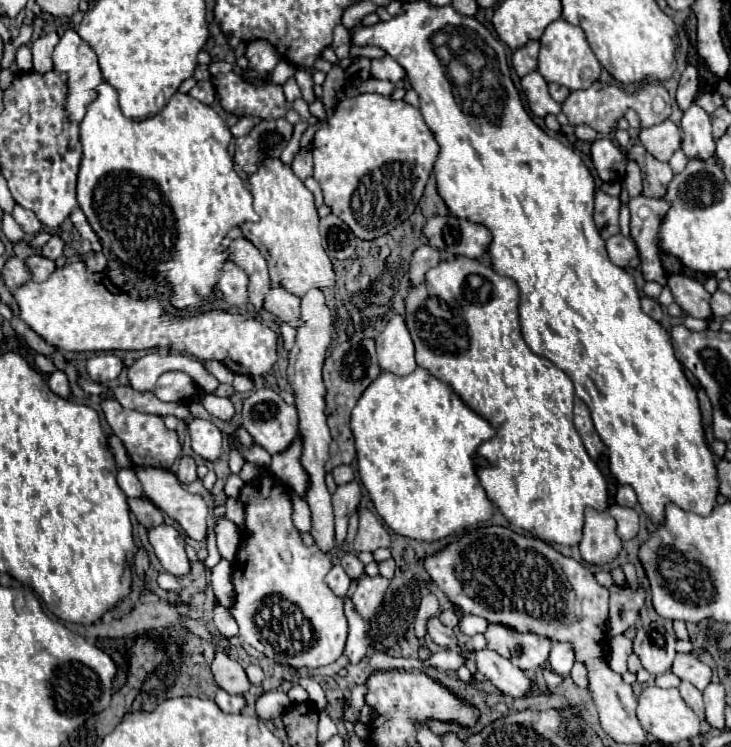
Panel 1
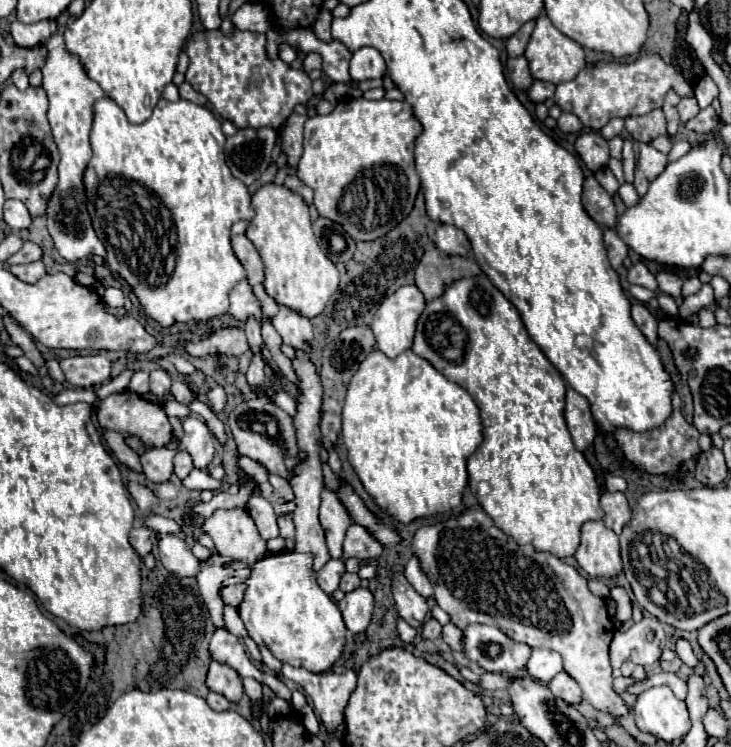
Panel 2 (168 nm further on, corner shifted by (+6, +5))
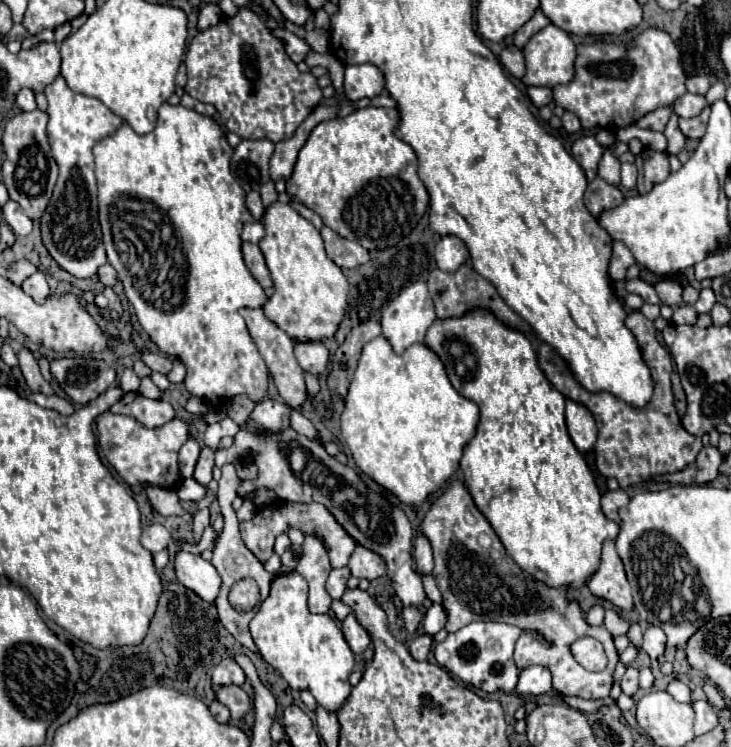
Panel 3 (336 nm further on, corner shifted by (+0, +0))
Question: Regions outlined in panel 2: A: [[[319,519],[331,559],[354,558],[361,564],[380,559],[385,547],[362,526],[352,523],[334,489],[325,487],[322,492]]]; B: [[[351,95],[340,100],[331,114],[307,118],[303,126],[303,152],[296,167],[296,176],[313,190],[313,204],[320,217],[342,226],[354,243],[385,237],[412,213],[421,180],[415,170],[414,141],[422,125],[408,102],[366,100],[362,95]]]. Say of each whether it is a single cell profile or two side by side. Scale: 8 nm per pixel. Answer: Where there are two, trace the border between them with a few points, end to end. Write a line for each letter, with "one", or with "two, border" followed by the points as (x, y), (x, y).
A: two, border (352, 523), (345, 531), (342, 543), (343, 558)
B: one

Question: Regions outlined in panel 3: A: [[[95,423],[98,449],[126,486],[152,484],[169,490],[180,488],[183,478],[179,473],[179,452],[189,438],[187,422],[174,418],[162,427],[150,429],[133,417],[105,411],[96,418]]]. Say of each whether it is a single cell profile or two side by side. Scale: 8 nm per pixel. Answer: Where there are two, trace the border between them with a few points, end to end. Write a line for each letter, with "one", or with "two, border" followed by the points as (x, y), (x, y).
A: one

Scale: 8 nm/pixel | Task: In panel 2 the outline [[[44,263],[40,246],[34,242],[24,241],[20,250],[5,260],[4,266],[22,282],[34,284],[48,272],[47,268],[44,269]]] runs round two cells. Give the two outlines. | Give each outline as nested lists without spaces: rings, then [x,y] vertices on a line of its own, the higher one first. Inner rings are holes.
[[[24,241],[20,250],[12,254],[8,260],[5,260],[4,266],[9,268],[12,265],[28,264],[38,260],[44,260],[44,255],[40,246],[34,244],[34,242]]]
[[[38,260],[28,264],[12,265],[8,269],[22,282],[26,282],[26,284],[34,284],[41,280],[41,278],[48,272],[47,268],[44,269],[44,263],[44,260]]]

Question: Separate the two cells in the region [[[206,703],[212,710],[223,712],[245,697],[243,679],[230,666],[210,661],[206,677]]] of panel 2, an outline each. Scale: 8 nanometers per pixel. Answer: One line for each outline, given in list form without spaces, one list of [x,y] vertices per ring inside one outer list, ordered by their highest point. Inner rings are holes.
[[[210,661],[205,682],[208,691],[222,694],[230,703],[235,704],[245,697],[243,679],[230,666]]]
[[[208,691],[207,696],[205,696],[205,700],[212,710],[217,710],[218,712],[233,709],[234,705],[222,696],[222,694],[217,694],[217,692]]]

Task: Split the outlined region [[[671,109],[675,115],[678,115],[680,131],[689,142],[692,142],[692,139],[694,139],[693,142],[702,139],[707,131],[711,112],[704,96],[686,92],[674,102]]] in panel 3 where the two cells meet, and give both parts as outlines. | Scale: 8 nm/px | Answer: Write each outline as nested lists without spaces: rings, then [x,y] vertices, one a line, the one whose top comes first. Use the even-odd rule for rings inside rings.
[[[686,92],[682,97],[679,97],[671,107],[672,112],[678,115],[678,118],[697,117],[707,106],[707,99],[702,95]]]
[[[706,106],[697,117],[679,118],[680,131],[687,137],[689,142],[696,142],[702,139],[707,131],[707,123],[710,116],[710,106]]]

